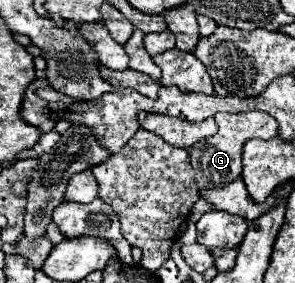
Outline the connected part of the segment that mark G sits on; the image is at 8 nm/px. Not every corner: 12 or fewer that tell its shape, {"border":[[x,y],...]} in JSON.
{"border":[[218,112],[218,134],[188,148],[200,188],[242,174],[242,148],[278,136],[262,112]]}

